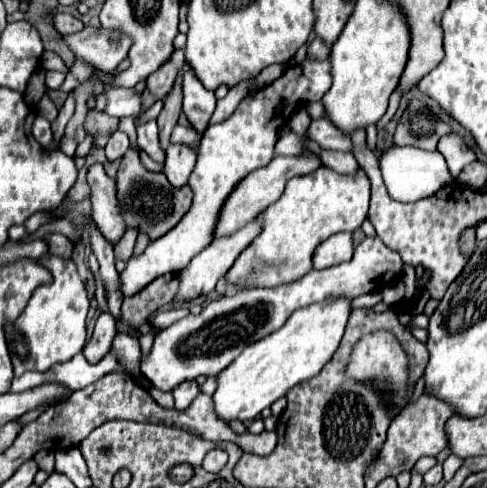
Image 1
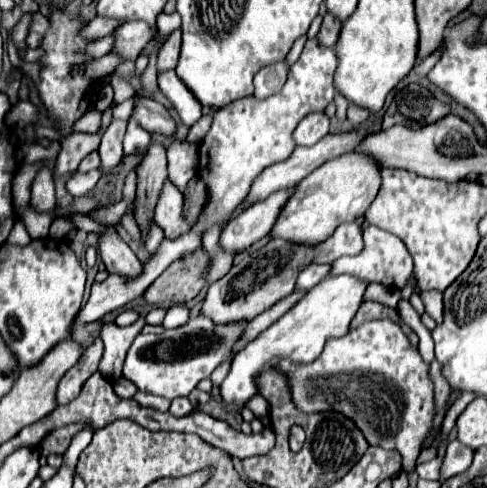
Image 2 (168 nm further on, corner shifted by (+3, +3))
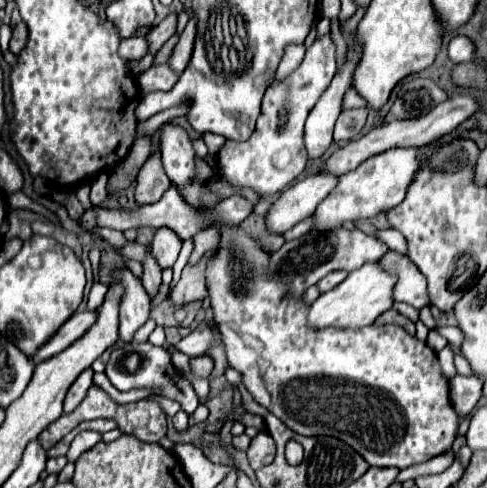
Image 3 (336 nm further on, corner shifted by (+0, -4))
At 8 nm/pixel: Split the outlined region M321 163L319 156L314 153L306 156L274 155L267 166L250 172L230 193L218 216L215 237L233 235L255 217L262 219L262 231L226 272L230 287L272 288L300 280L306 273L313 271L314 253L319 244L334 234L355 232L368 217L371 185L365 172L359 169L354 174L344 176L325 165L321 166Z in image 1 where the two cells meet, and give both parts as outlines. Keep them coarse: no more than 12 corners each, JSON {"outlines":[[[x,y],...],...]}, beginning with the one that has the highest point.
{"outlines":[[[274,155],[230,193],[215,237],[233,235],[281,198],[319,156]],[[324,165],[291,178],[228,285],[313,271],[319,244],[368,217],[370,181]]]}

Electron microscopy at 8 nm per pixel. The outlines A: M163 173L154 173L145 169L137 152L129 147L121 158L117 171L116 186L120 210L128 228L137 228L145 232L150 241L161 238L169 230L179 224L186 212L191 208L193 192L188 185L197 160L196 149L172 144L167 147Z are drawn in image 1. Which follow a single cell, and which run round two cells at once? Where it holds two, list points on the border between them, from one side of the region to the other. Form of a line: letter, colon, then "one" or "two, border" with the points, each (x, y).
A: two, border (163, 172), (165, 178), (173, 187), (177, 188), (185, 184), (187, 185)

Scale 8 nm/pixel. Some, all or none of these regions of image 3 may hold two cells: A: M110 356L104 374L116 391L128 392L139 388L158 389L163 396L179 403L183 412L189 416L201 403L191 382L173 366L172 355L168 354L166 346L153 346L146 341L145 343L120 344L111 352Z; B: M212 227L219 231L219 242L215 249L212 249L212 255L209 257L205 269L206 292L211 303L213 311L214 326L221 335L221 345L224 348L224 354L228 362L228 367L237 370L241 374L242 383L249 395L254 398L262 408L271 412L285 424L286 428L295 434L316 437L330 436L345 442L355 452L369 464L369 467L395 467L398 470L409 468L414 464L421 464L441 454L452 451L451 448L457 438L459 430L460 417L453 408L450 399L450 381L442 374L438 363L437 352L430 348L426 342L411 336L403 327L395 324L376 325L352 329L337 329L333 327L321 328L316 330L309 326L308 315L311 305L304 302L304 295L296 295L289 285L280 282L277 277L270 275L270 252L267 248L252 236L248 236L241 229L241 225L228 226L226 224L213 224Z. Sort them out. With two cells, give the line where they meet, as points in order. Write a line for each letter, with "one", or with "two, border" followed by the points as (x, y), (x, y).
A: one
B: one

